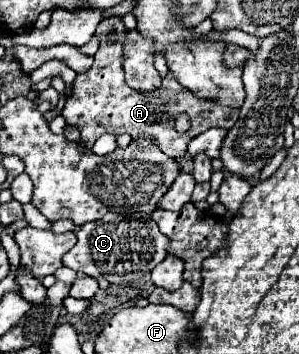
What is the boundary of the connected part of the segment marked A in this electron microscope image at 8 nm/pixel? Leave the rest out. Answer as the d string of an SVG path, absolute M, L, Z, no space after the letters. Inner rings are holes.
M111 16L101 20L99 26L105 24L107 30L97 30L95 36L99 38L99 50L95 54L95 62L93 66L83 72L77 74L73 86L71 86L71 96L65 100L65 106L61 110L61 116L67 120L69 126L77 128L81 132L81 150L91 150L95 140L101 134L113 134L113 136L121 136L121 134L129 134L131 138L137 136L153 136L153 142L171 158L181 158L187 154L187 144L191 142L191 138L199 136L201 132L209 130L209 128L233 128L233 124L239 118L239 110L231 108L231 106L223 106L215 100L207 100L207 98L197 98L191 90L183 88L173 74L169 72L163 78L163 86L161 92L139 92L127 86L125 82L125 74L123 74L123 44L127 38L127 30L117 30L117 42L107 42L107 32L115 30ZM179 114L187 114L191 120L191 128L187 132L177 132L175 130L175 118Z

